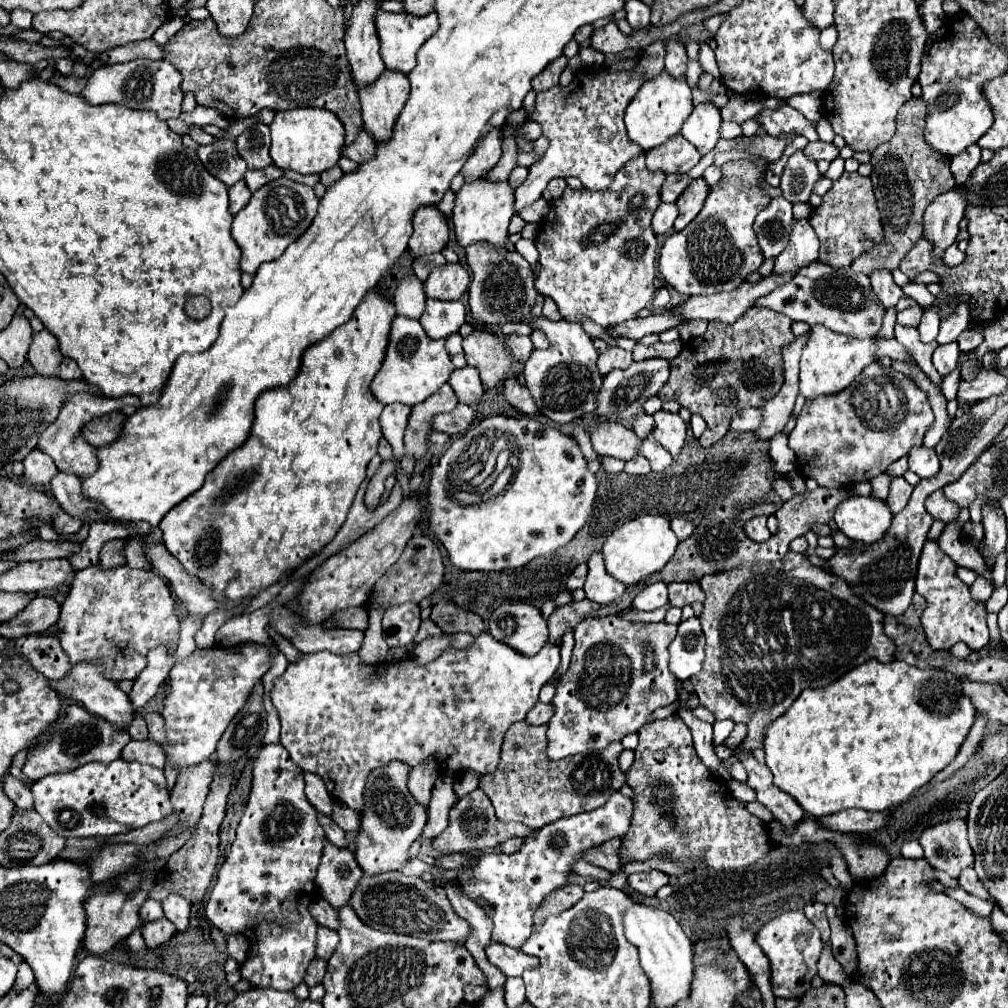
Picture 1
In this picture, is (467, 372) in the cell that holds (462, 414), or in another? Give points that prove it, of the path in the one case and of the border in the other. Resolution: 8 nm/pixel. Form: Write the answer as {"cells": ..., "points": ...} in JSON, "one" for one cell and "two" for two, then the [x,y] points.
{"cells":"two","points":[[459,403],[475,407]]}

